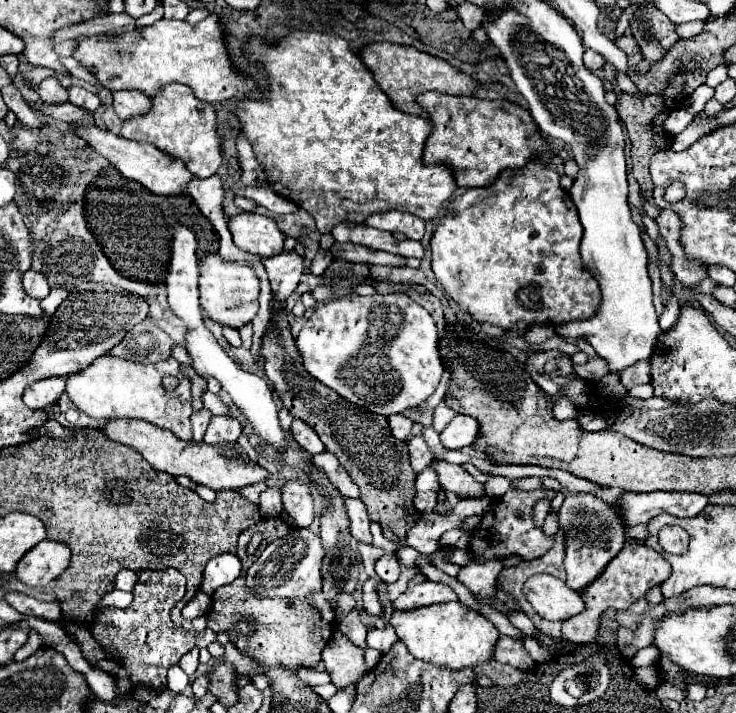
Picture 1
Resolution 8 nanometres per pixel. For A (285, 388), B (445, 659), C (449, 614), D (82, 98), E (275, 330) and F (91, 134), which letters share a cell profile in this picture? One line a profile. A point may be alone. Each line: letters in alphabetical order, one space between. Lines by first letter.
A E
B C
D
F

